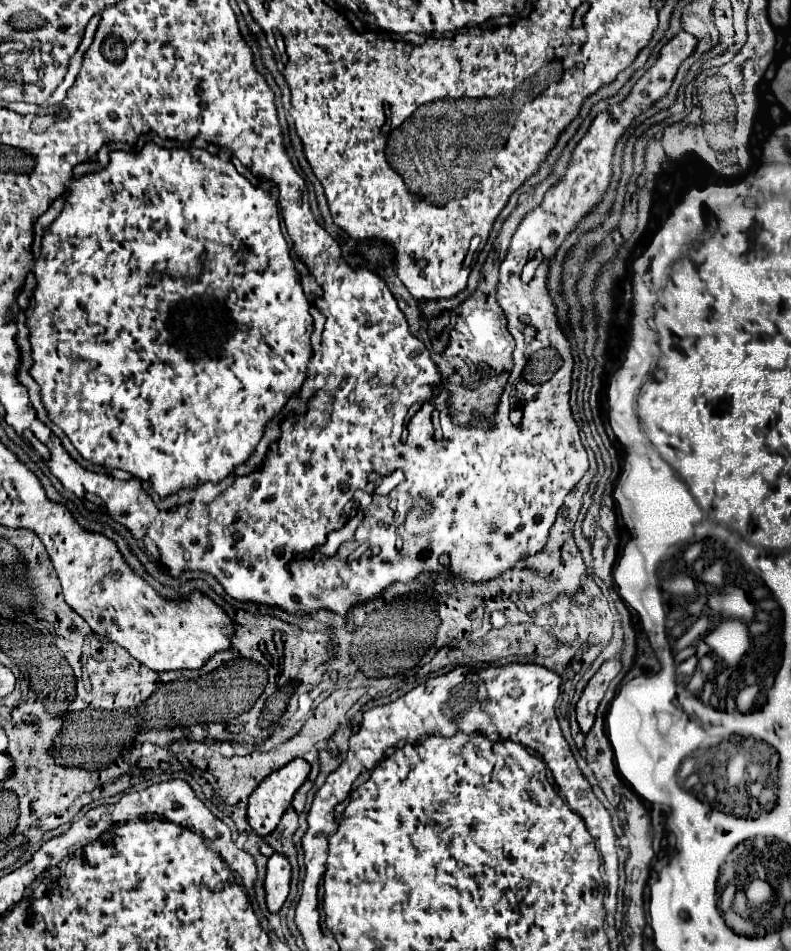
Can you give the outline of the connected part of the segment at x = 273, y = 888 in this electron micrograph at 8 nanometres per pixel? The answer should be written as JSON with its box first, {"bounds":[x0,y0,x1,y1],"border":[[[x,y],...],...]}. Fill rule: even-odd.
{"bounds":[266,852,292,912],"border":[[[274,852],[268,860],[266,870],[266,902],[270,912],[278,912],[282,904],[288,898],[290,892],[290,878],[292,878],[292,866],[290,860],[286,860],[284,854]]]}

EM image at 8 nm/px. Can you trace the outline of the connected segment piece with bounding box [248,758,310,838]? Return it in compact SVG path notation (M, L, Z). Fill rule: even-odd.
M296 758L264 778L262 784L250 794L248 822L260 838L268 836L276 828L278 820L290 806L294 792L306 782L308 774L310 762Z

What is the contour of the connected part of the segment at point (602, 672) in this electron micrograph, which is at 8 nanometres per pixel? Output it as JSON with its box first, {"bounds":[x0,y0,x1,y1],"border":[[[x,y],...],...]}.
{"bounds":[576,660,622,734],"border":[[[608,660],[600,666],[600,670],[590,678],[590,682],[586,684],[578,704],[576,704],[576,718],[578,718],[578,726],[584,734],[590,732],[592,724],[594,724],[594,716],[596,716],[596,708],[610,684],[610,680],[620,672],[622,664],[620,660]]]}

